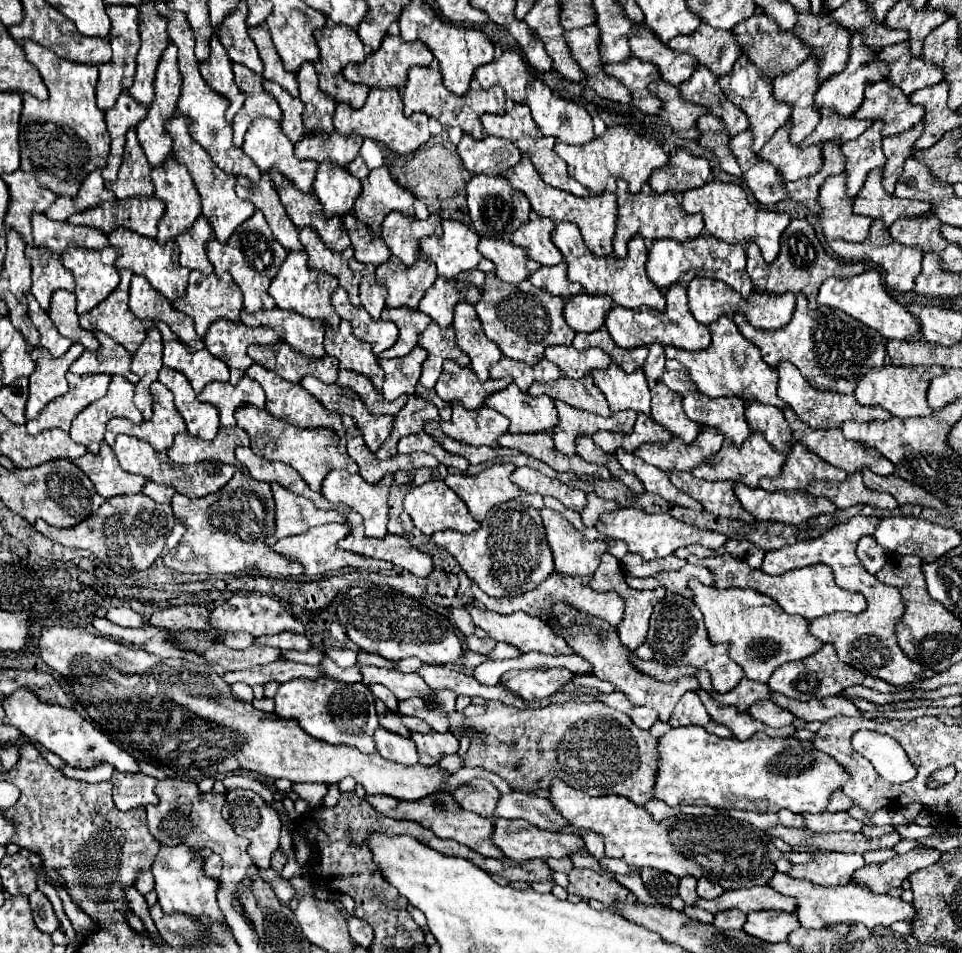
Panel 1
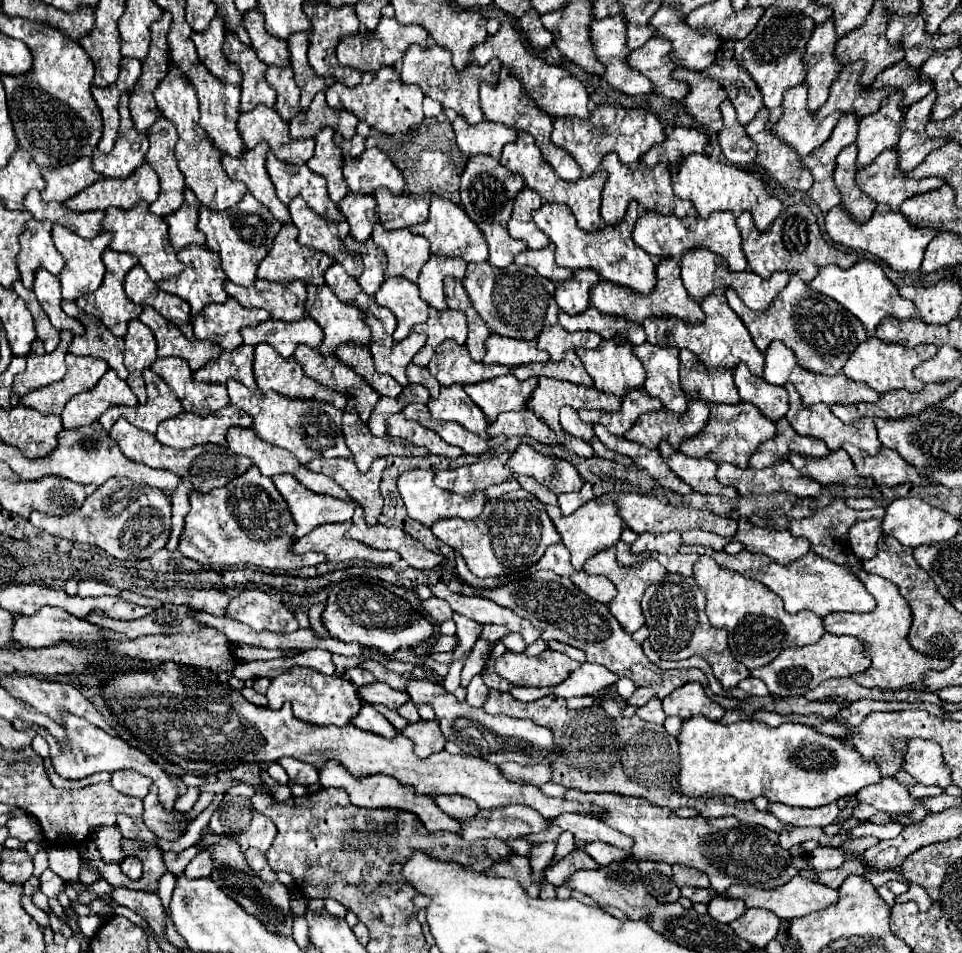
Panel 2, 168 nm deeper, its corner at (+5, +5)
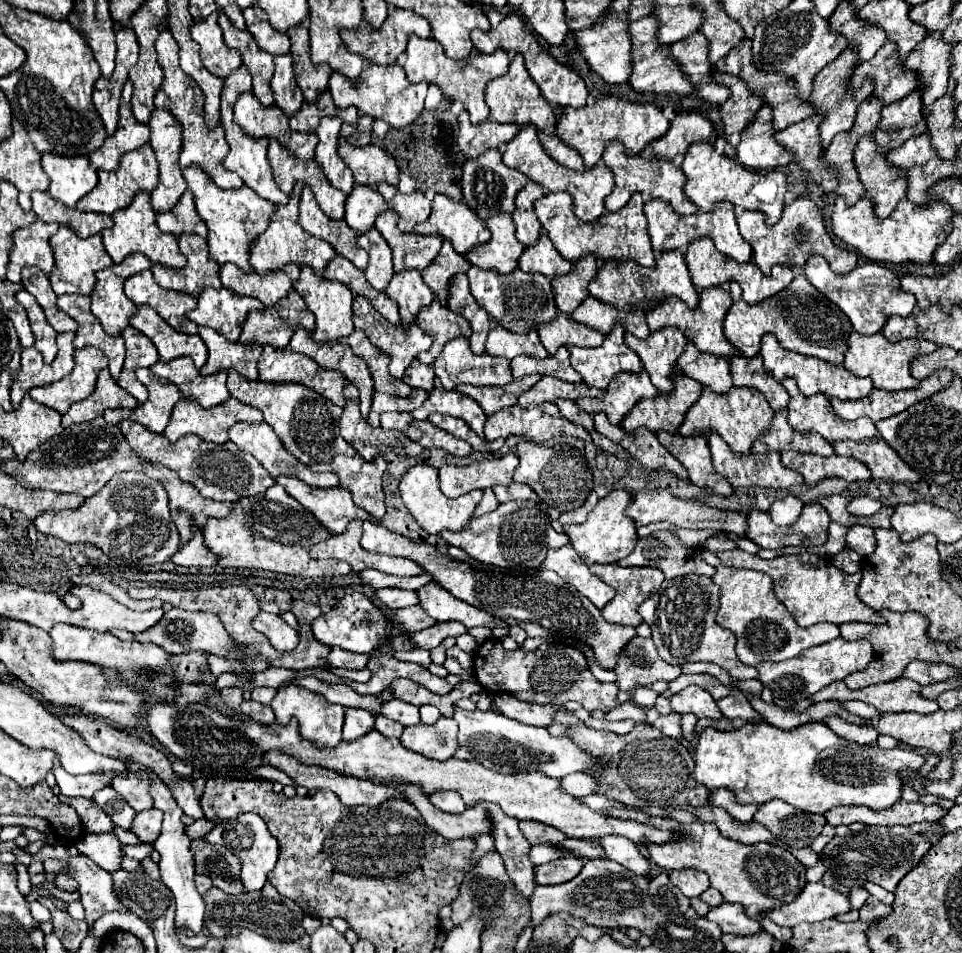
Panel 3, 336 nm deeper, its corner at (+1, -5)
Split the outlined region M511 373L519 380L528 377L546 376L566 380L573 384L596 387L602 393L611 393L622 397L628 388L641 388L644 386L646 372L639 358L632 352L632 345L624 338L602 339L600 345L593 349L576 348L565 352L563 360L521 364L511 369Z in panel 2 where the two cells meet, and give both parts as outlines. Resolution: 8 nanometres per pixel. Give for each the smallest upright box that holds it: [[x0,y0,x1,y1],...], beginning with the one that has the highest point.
[[576,338,646,397],[511,349,594,387]]

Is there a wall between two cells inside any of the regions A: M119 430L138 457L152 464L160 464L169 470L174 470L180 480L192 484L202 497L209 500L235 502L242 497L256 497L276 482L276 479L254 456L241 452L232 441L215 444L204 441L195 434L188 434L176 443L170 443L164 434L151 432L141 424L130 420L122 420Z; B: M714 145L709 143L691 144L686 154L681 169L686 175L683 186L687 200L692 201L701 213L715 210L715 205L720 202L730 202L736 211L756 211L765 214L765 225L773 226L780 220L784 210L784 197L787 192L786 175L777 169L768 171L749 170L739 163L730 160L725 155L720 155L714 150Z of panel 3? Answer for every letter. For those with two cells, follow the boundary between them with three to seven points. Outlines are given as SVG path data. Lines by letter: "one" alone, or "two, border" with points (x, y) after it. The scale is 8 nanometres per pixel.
A: one
B: one

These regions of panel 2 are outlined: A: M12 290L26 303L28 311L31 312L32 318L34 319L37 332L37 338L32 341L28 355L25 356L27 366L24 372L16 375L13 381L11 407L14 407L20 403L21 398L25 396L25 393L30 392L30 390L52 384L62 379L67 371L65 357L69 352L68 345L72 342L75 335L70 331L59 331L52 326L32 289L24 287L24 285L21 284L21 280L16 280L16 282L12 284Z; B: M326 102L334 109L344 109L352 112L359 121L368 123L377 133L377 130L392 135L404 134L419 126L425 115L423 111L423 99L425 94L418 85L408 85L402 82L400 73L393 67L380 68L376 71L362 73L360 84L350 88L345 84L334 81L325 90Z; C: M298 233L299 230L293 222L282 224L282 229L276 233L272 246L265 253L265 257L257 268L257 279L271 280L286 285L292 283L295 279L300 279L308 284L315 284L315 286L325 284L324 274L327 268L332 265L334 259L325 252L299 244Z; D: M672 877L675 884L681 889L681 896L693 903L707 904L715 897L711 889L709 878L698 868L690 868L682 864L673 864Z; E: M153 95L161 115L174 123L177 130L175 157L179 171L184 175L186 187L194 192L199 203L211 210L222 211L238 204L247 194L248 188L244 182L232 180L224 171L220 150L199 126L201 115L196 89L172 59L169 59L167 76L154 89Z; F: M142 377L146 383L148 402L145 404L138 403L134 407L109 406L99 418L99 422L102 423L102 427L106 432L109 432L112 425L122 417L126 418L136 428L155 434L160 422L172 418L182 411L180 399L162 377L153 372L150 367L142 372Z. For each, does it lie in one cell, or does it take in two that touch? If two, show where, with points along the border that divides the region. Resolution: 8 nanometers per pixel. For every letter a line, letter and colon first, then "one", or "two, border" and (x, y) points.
A: two, border (60, 331), (57, 345), (49, 352), (43, 347), (38, 337)
B: one
C: one
D: two, border (710, 887), (684, 886), (681, 889)
E: one
F: one

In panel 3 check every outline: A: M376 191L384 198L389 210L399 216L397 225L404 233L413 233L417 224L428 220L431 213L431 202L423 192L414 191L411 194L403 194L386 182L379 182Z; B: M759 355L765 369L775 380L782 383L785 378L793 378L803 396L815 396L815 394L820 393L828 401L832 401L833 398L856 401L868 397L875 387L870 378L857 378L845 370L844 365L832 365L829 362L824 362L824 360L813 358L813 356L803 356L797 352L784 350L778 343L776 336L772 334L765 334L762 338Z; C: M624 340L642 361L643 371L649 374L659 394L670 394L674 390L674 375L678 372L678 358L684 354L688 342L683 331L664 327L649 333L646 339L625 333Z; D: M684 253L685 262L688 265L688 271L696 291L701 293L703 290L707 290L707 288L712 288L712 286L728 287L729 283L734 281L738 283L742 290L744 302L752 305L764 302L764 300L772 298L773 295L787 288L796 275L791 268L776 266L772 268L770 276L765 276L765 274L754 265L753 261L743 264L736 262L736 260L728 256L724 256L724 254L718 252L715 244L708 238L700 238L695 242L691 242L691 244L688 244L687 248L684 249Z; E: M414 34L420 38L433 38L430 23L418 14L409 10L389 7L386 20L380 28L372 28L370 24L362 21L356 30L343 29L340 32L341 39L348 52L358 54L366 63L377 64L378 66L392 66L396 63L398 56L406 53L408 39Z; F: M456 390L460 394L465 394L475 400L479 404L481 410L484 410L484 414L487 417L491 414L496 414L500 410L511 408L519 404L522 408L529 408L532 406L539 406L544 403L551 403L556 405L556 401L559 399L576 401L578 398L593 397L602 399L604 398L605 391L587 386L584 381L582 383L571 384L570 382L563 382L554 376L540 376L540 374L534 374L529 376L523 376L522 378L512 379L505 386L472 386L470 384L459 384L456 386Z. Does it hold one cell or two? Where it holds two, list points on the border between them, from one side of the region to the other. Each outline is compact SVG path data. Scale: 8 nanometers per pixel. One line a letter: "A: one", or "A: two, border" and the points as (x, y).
A: one
B: one
C: one
D: one
E: one
F: two, border (542, 377), (519, 396), (518, 402)

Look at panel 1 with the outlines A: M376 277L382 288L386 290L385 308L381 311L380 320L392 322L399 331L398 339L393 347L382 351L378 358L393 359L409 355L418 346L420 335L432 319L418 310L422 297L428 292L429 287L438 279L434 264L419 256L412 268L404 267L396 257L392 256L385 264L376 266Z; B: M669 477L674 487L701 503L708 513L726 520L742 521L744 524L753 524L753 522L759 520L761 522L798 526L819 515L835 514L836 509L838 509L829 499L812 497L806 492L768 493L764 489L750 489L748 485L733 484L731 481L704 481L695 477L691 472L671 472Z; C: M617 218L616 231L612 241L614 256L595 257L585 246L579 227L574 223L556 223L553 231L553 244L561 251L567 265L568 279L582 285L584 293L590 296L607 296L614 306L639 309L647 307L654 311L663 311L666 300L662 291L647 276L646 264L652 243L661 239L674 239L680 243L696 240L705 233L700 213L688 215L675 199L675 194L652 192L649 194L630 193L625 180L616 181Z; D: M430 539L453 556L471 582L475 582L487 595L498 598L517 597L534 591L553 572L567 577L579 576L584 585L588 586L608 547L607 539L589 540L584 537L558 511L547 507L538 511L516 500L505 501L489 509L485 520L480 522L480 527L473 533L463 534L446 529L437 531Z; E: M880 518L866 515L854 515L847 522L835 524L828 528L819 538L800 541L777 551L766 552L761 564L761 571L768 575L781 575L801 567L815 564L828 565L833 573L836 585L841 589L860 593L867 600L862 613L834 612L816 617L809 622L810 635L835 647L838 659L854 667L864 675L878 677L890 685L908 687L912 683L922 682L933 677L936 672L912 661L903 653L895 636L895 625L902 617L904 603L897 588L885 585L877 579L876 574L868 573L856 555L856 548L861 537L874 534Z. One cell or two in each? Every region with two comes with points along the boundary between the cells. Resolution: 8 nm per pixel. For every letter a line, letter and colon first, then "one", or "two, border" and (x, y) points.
A: two, border (385, 308), (406, 307), (411, 310), (417, 310)
B: two, border (734, 484), (733, 490), (738, 501), (755, 520)
C: two, border (647, 248), (641, 237), (636, 235), (627, 244), (626, 254), (620, 258), (614, 257)
D: two, border (540, 511), (539, 516), (553, 561), (552, 569), (554, 571)
E: one

